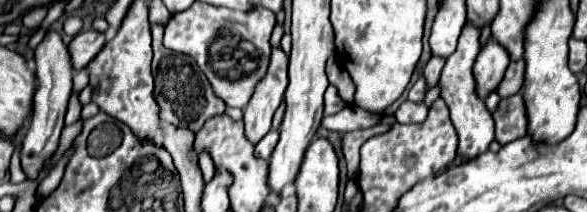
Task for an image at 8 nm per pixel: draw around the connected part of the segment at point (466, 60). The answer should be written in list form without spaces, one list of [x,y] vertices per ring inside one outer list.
[[[471,22],[463,26],[457,50],[447,58],[447,64],[437,84],[441,88],[439,96],[445,100],[445,104],[451,110],[451,122],[459,134],[459,156],[463,156],[463,160],[469,160],[469,158],[475,158],[477,154],[487,152],[489,144],[493,142],[493,118],[491,118],[491,112],[485,108],[485,102],[477,96],[475,76],[473,76],[473,64],[481,50],[479,36],[481,36],[481,30]]]

